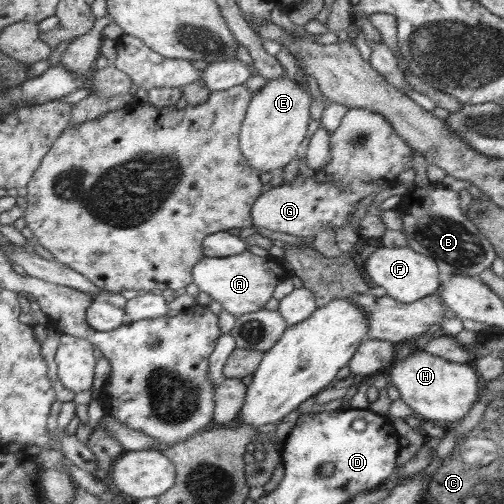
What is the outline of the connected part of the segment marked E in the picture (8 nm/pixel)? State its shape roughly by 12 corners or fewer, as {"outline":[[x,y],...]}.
{"outline":[[304,81],[252,95],[240,150],[258,175],[297,160],[308,132]]}

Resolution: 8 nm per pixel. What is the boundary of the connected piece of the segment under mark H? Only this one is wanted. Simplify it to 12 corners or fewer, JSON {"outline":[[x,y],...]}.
{"outline":[[413,347],[388,370],[425,421],[459,424],[478,400],[472,362]]}

